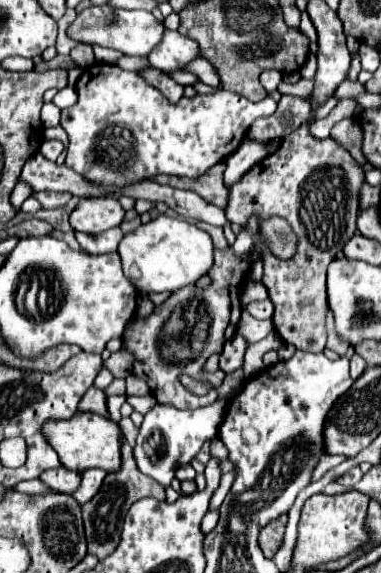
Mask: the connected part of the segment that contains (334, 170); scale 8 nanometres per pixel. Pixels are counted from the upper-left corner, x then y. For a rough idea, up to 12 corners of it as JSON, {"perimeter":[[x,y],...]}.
{"perimeter":[[308,123],[228,187],[230,223],[288,219],[266,253],[274,329],[326,347],[326,269],[356,231],[364,171]]}

